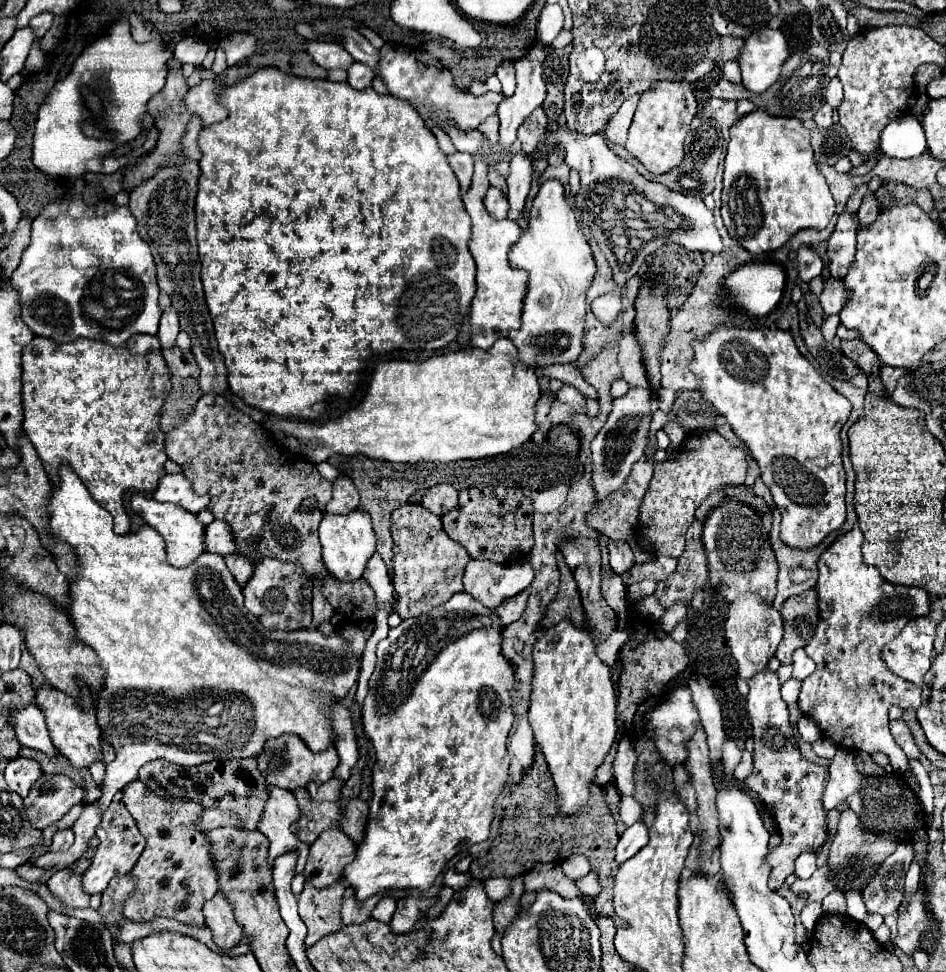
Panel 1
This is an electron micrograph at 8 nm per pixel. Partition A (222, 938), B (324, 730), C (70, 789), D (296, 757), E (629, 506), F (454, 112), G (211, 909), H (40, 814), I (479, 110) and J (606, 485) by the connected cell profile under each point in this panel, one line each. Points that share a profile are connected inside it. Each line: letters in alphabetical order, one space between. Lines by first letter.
A G
B
C H
D
E
F I
J

